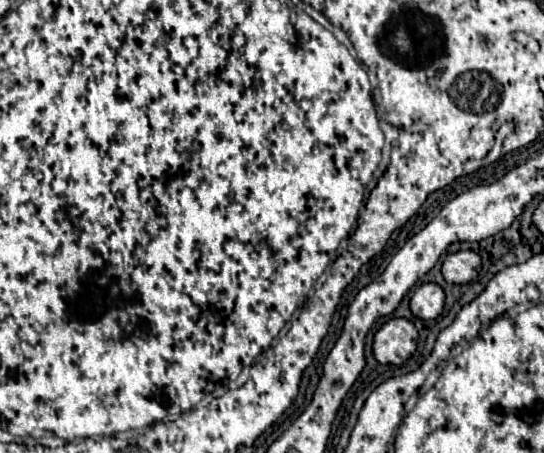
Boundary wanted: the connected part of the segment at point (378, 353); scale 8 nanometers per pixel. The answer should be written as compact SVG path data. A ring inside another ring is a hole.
M390 318L378 328L372 342L374 358L380 364L402 364L416 350L418 330L406 318Z

